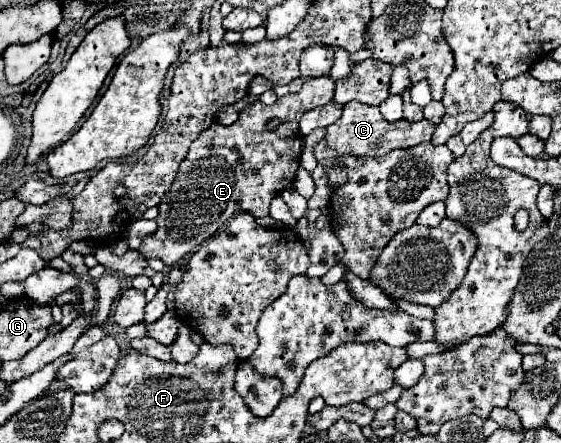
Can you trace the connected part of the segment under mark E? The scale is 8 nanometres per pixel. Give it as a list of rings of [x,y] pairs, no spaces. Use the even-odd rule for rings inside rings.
[[[329,76],[311,78],[311,80],[305,80],[301,92],[287,94],[271,106],[267,106],[263,102],[249,104],[241,112],[239,120],[231,126],[211,124],[207,130],[203,130],[203,134],[199,134],[199,138],[191,144],[187,158],[181,162],[177,178],[173,180],[169,192],[163,196],[163,208],[159,208],[159,216],[157,216],[159,228],[155,234],[145,238],[145,242],[139,250],[143,254],[143,258],[159,258],[159,260],[163,260],[165,266],[171,268],[181,258],[195,252],[195,248],[199,248],[207,238],[215,236],[215,232],[225,222],[229,222],[235,214],[249,212],[255,218],[267,216],[271,200],[275,196],[279,196],[285,188],[293,186],[293,182],[295,182],[295,172],[299,168],[299,158],[301,158],[301,150],[303,150],[303,136],[299,132],[301,114],[319,106],[319,104],[331,102],[333,88],[335,88],[335,82]],[[273,118],[281,118],[285,122],[275,130],[267,130],[267,122]]]

